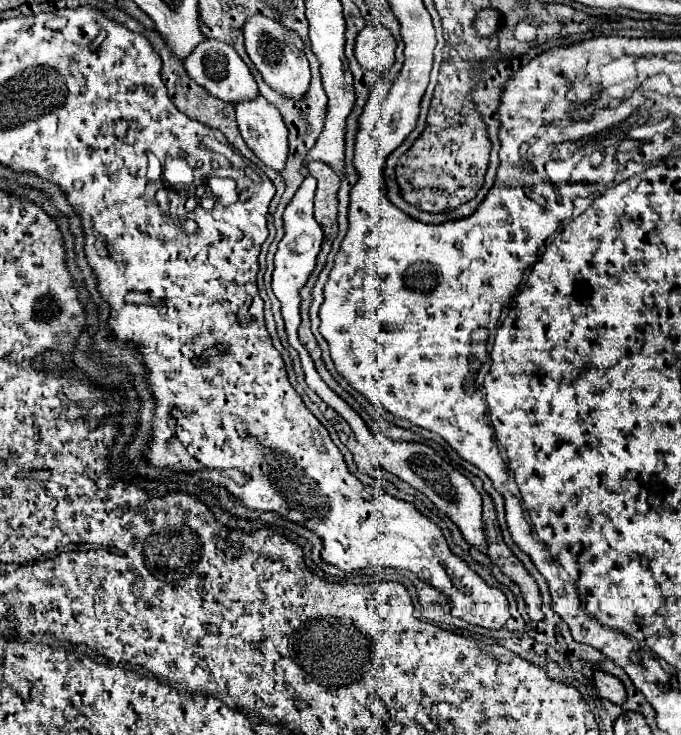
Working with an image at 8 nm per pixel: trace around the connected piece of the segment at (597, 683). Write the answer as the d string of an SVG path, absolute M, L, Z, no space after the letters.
M596 672L594 674L594 688L598 690L598 694L614 704L624 704L626 700L626 690L624 690L624 684L612 676L612 674L606 674L606 672Z

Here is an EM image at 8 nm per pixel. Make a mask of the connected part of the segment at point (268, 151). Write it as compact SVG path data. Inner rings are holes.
M258 96L256 100L242 102L236 106L236 120L238 120L238 128L244 142L262 160L262 164L274 168L276 172L282 172L288 158L288 128L280 112L276 112L276 108L266 98Z

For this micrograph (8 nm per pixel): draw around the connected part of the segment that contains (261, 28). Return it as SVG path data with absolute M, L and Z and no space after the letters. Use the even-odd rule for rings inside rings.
M266 16L248 18L244 26L244 38L246 38L246 52L254 62L256 70L260 72L260 76L264 78L264 82L280 96L286 96L290 100L302 100L310 84L310 66L302 52L304 48L302 40L292 30L286 30L284 26Z

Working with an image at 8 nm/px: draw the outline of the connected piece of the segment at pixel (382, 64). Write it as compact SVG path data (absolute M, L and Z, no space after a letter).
M368 24L356 38L354 56L358 64L366 70L388 74L388 68L394 64L396 40L380 24Z

